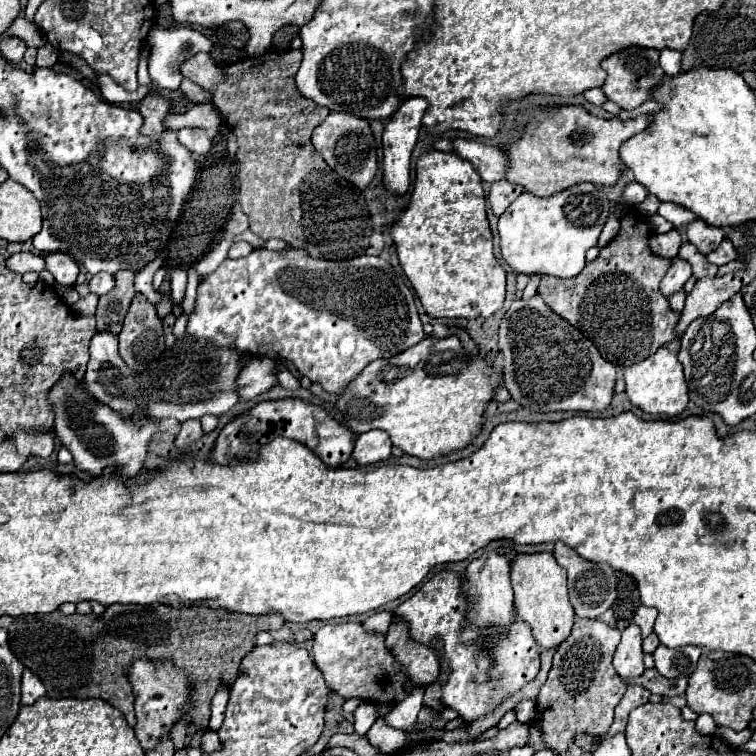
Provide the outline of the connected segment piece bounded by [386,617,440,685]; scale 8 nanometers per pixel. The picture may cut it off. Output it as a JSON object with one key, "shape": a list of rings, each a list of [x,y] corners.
{"shape":[[[392,619],[390,631],[386,633],[386,647],[392,651],[400,669],[404,669],[406,677],[412,677],[414,683],[430,685],[436,683],[440,675],[440,663],[432,649],[424,645],[414,645],[406,637],[406,627],[396,619]]]}

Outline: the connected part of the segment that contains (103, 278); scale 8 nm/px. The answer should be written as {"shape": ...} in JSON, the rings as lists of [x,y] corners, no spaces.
{"shape":[[[96,273],[96,275],[92,275],[88,287],[90,287],[92,293],[104,295],[104,293],[108,293],[114,287],[114,277],[110,273]]]}

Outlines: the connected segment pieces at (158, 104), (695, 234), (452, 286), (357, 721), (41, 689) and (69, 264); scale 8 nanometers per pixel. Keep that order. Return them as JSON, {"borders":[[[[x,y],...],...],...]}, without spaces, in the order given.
{"borders":[[[[150,91],[140,105],[140,113],[144,117],[144,125],[142,125],[142,133],[146,133],[148,137],[158,137],[164,127],[162,127],[162,117],[166,113],[170,113],[170,103],[166,99],[162,99],[160,95],[156,95],[156,91]]],[[[696,219],[696,221],[692,221],[692,223],[688,225],[686,235],[688,235],[688,241],[690,241],[700,253],[708,255],[710,251],[714,251],[714,249],[722,243],[722,239],[724,239],[724,229],[712,227],[712,225],[708,225],[706,221]]],[[[428,151],[420,155],[410,201],[400,217],[388,225],[388,231],[396,245],[400,267],[430,317],[490,317],[502,307],[506,295],[506,273],[494,255],[482,179],[468,161],[444,151]]],[[[362,703],[356,711],[354,711],[354,729],[358,735],[366,735],[368,729],[372,727],[372,723],[376,721],[374,709],[370,707],[372,703]]],[[[24,669],[24,673],[22,673],[22,705],[32,705],[34,701],[38,701],[44,695],[46,695],[46,687],[42,685],[42,681],[30,669]]],[[[50,253],[46,255],[46,269],[54,275],[58,285],[74,285],[78,277],[78,265],[66,253]]]]}

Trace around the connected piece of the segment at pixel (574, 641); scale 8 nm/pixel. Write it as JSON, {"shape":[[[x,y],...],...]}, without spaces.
{"shape":[[[576,619],[570,637],[558,645],[546,683],[536,699],[544,747],[556,755],[566,753],[578,735],[602,737],[612,725],[614,707],[626,691],[626,683],[612,667],[620,631],[598,619]]]}

